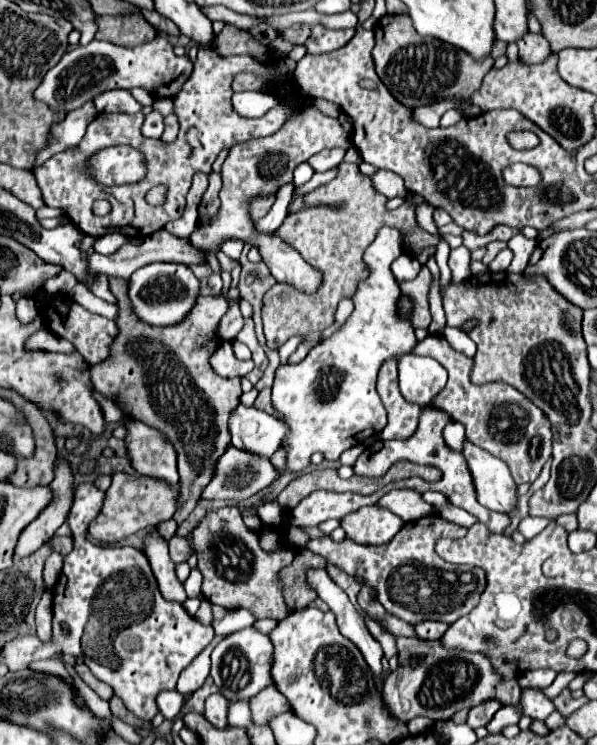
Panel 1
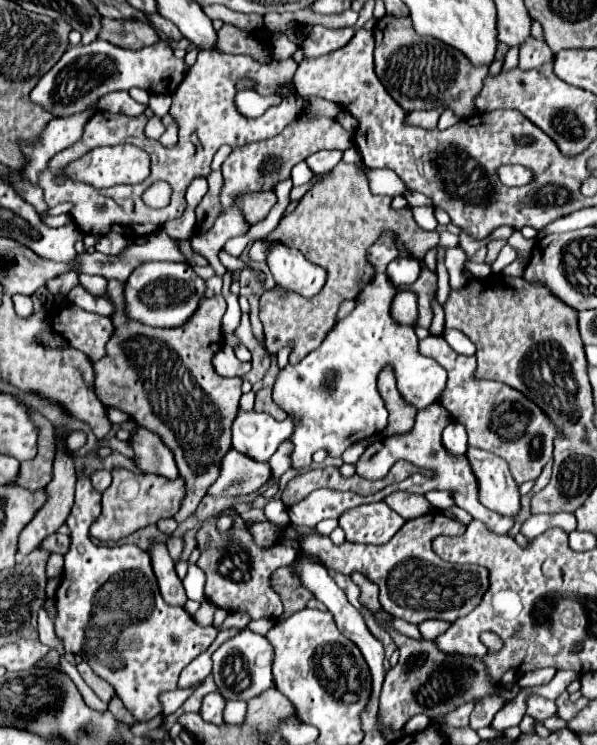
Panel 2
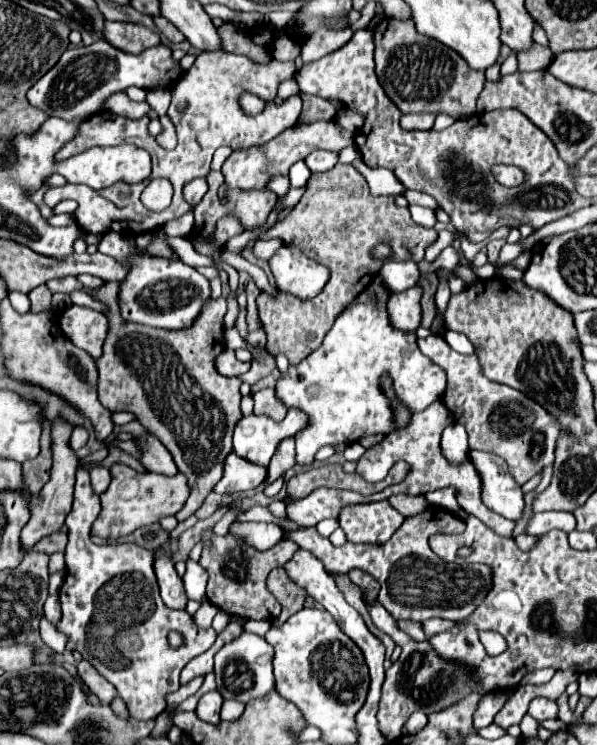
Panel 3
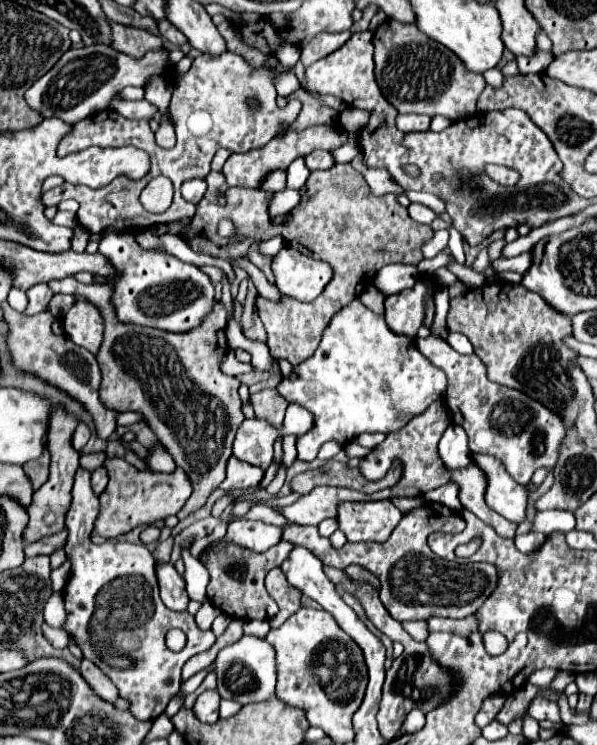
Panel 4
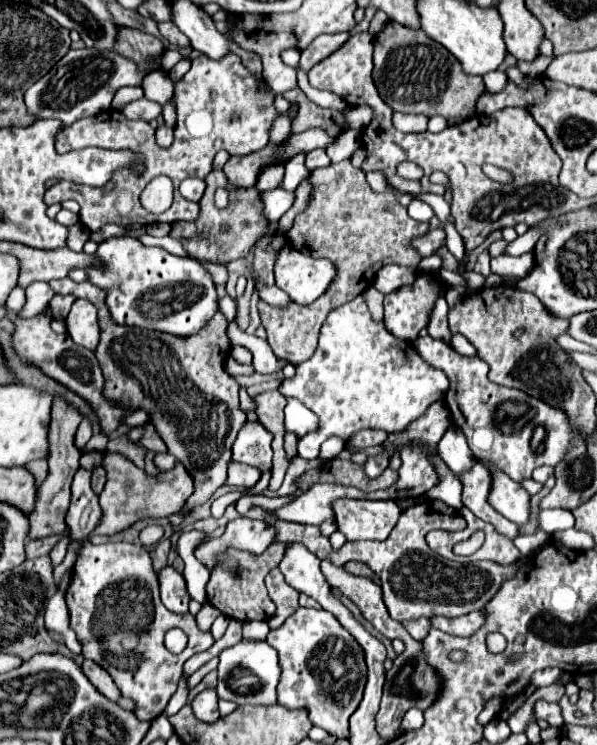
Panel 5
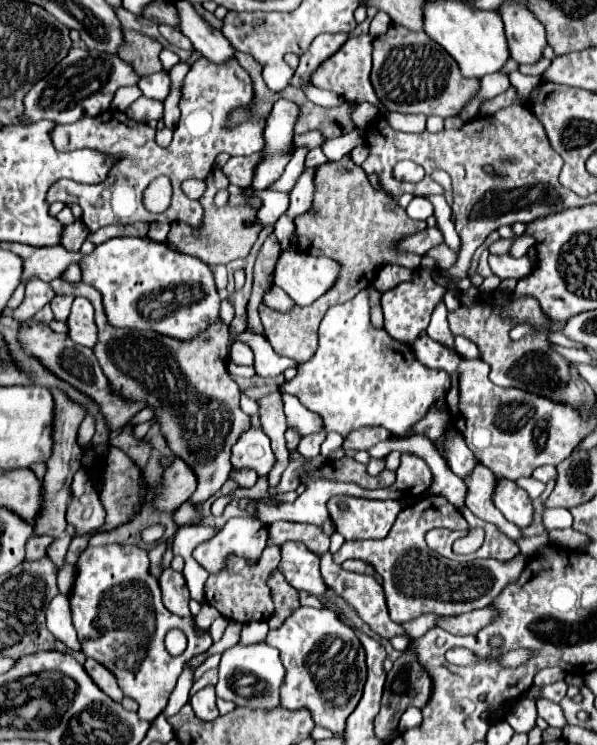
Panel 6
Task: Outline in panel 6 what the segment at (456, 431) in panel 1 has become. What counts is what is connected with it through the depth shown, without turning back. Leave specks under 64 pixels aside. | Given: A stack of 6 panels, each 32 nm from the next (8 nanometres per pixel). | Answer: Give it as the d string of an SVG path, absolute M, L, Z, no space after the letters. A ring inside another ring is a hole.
M454 432L454 434L448 438L446 458L448 458L450 470L452 470L456 476L460 476L462 480L472 472L472 468L474 468L474 464L476 464L476 458L474 458L474 454L466 448L466 442L464 442L464 438L460 436L460 432Z

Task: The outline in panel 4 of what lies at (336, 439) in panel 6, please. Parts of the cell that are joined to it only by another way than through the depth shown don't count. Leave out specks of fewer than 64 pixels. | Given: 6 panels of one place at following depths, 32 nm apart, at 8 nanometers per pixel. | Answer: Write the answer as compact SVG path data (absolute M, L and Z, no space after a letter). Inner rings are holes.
M328 441L322 445L317 455L321 460L329 460L338 454L343 449L343 446L336 441Z

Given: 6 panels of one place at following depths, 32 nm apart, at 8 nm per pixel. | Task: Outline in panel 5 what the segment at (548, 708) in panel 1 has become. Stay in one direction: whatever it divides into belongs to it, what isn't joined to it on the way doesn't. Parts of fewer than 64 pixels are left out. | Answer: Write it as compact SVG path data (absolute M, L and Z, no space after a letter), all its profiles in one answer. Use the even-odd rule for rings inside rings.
M538 700L538 702L534 704L534 714L536 714L536 718L546 720L550 726L556 726L556 728L562 728L562 726L564 726L562 710L560 710L560 706L554 704L554 702Z

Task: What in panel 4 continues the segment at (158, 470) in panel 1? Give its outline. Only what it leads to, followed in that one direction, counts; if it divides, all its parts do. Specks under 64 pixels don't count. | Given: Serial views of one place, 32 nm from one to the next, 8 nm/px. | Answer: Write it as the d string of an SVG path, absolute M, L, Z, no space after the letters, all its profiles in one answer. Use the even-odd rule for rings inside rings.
M164 448L152 450L152 456L148 458L148 462L154 472L172 472L176 468L176 462L172 460L172 456Z

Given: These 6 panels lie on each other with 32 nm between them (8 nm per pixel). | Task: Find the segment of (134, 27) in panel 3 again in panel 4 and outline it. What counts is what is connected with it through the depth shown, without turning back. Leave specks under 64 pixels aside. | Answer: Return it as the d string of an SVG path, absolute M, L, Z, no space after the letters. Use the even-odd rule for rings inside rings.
M112 24L112 48L126 56L142 58L148 50L162 50L162 40L140 28Z

